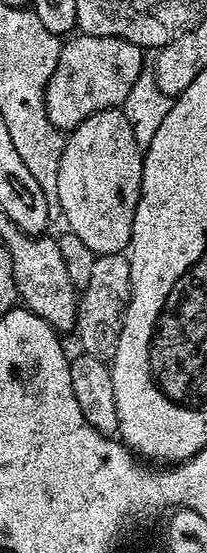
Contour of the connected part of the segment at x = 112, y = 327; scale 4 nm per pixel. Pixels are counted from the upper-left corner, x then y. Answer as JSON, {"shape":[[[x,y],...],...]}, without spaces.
{"shape":[[[126,253],[100,254],[93,264],[93,273],[89,284],[79,295],[79,316],[75,321],[74,333],[79,334],[82,353],[97,356],[97,360],[110,363],[117,352],[117,344],[121,340],[121,328],[127,315],[127,306],[131,303],[131,259]]]}

